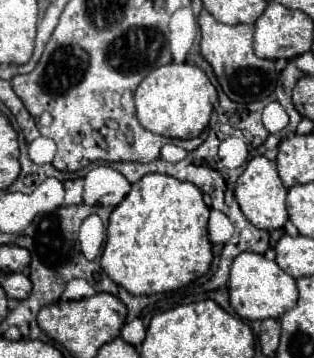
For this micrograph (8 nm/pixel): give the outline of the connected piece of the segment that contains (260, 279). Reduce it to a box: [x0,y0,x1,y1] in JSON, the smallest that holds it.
[228,252,298,320]

